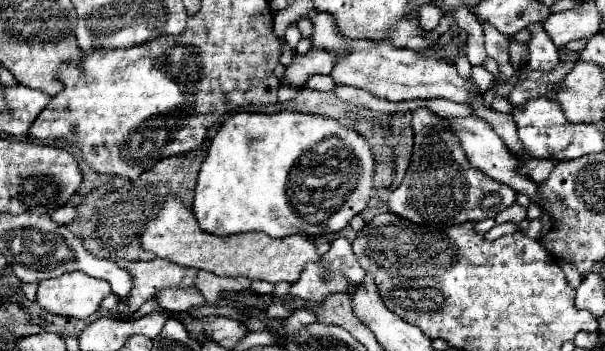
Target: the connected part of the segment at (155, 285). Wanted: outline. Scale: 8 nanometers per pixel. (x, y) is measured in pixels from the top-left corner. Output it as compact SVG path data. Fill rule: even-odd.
M154 258L148 262L128 262L128 260L114 260L114 262L132 276L132 290L128 298L130 302L126 304L126 300L120 300L114 312L116 316L120 316L120 320L128 320L128 310L130 314L134 314L158 290L194 286L198 274L198 270L194 268L182 268L164 258Z

